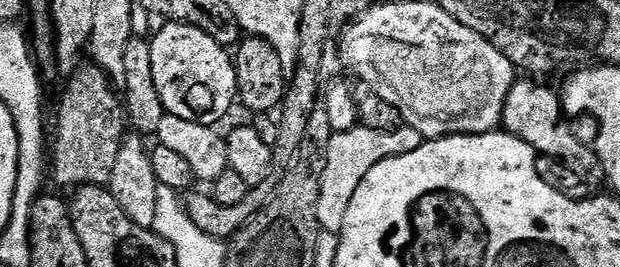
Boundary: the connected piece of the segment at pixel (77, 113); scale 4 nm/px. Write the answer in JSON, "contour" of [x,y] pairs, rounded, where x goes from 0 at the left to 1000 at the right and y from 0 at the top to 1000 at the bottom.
{"contour":[[[131,240],[124,247],[121,270],[108,296],[108,307],[110,315],[103,330],[103,360],[97,375],[97,401],[90,412],[90,536],[87,536],[85,547],[82,536],[81,547],[82,648],[90,648],[90,682],[97,697],[116,697],[115,704],[127,704],[131,697],[173,700],[177,659],[184,644],[184,614],[190,603],[194,543],[200,532],[203,513],[203,483],[200,487],[200,457],[203,472],[203,401],[195,375],[195,363],[190,356],[189,326],[163,247],[153,240]]]}

